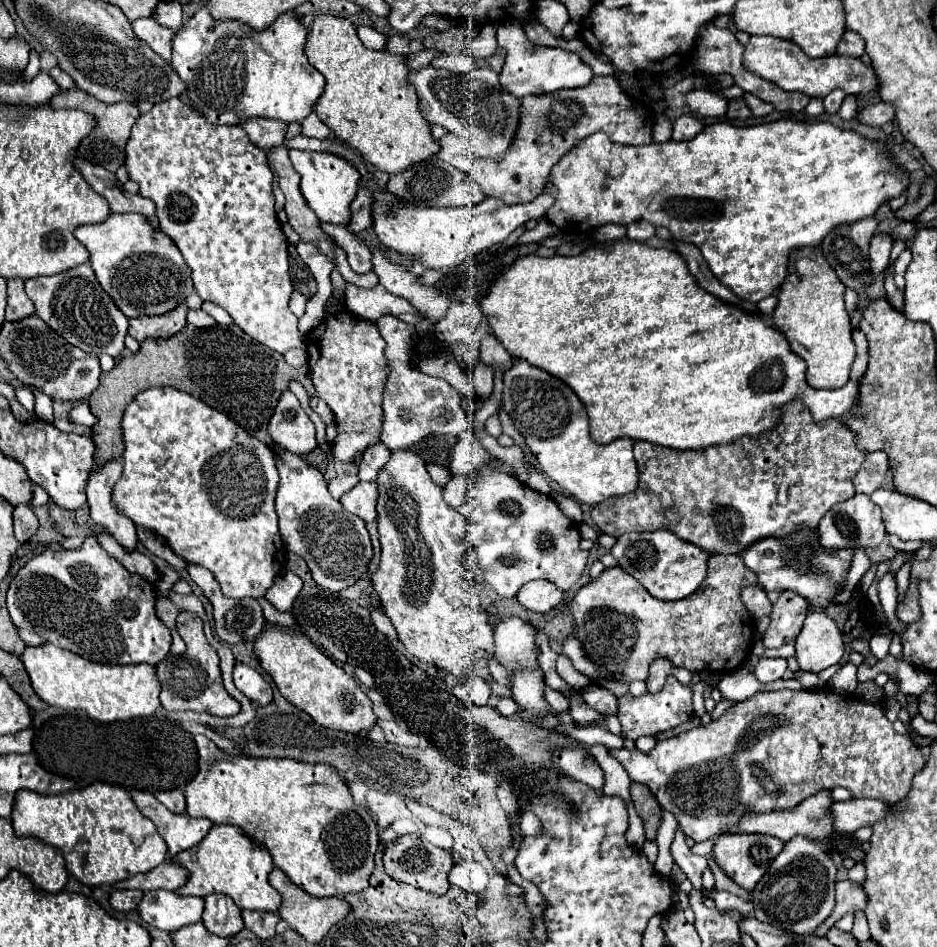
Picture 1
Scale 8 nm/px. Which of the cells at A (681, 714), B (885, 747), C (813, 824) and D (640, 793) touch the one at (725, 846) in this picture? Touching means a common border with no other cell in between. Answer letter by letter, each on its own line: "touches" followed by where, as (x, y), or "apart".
A: apart
B: touches (722, 834)
C: touches (760, 833)
D: apart

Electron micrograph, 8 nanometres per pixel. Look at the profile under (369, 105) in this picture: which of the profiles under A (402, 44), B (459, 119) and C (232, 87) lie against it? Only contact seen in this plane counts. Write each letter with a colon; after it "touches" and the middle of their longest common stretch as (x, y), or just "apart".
A: touches (396, 54)
B: touches (418, 98)
C: touches (315, 68)

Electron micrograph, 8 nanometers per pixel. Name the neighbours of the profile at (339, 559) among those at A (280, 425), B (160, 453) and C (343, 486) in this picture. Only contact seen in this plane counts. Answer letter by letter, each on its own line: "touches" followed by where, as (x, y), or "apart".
A: touches (291, 452)
B: touches (274, 502)
C: touches (330, 494)

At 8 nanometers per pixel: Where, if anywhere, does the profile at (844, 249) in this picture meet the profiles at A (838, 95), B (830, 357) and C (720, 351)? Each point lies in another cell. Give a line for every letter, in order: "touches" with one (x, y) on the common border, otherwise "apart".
A: apart
B: touches (831, 267)
C: apart

